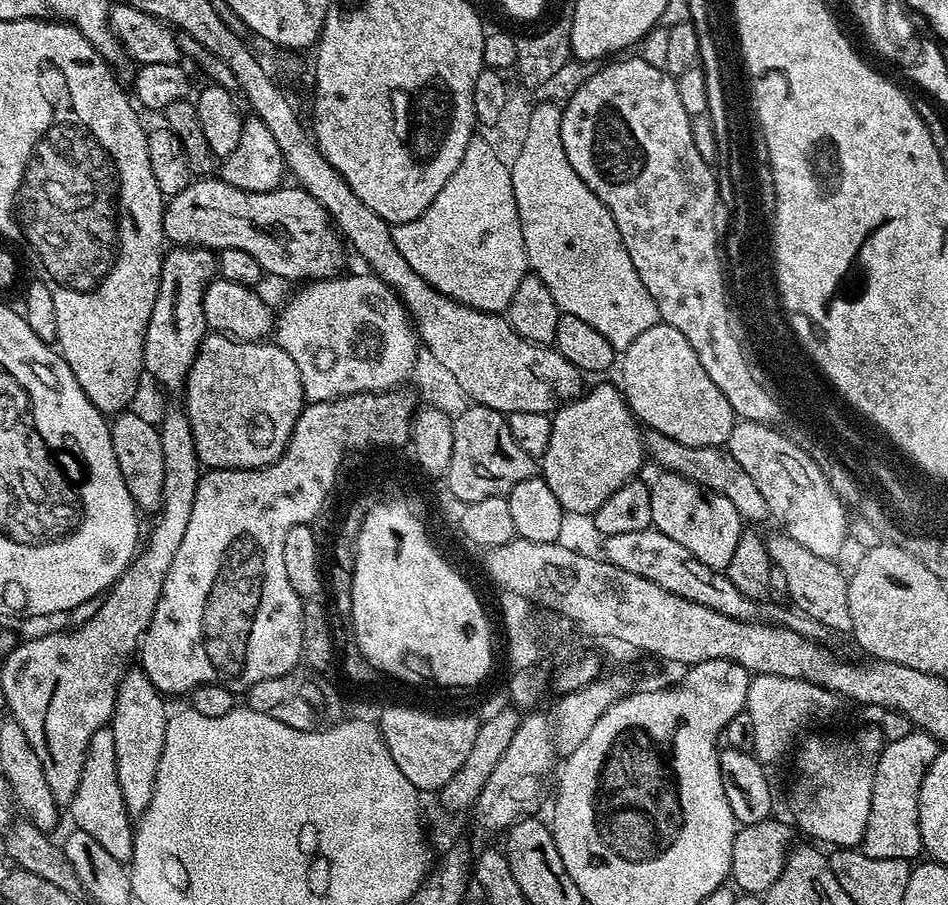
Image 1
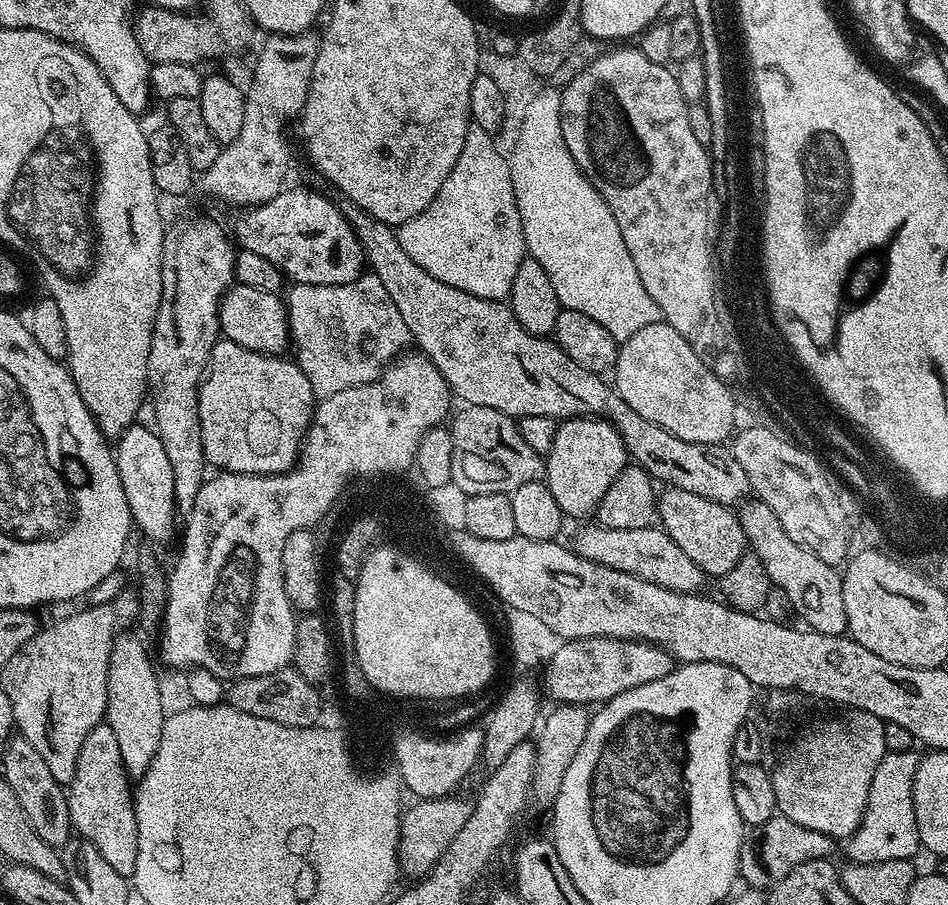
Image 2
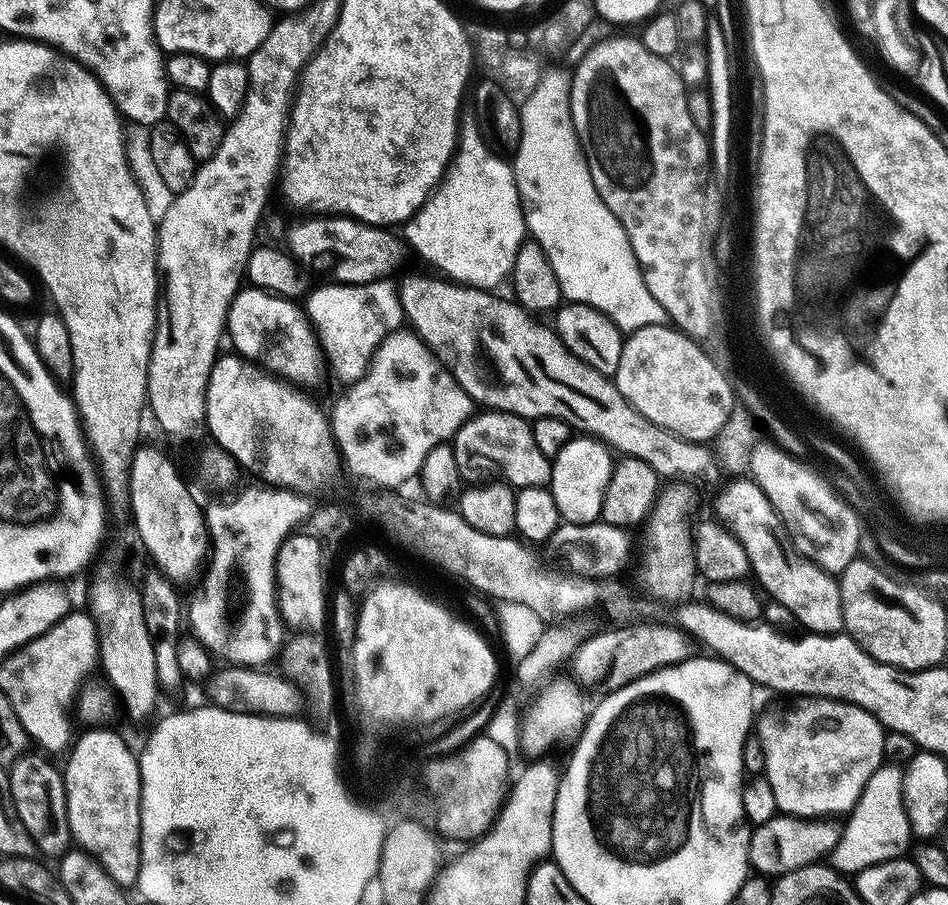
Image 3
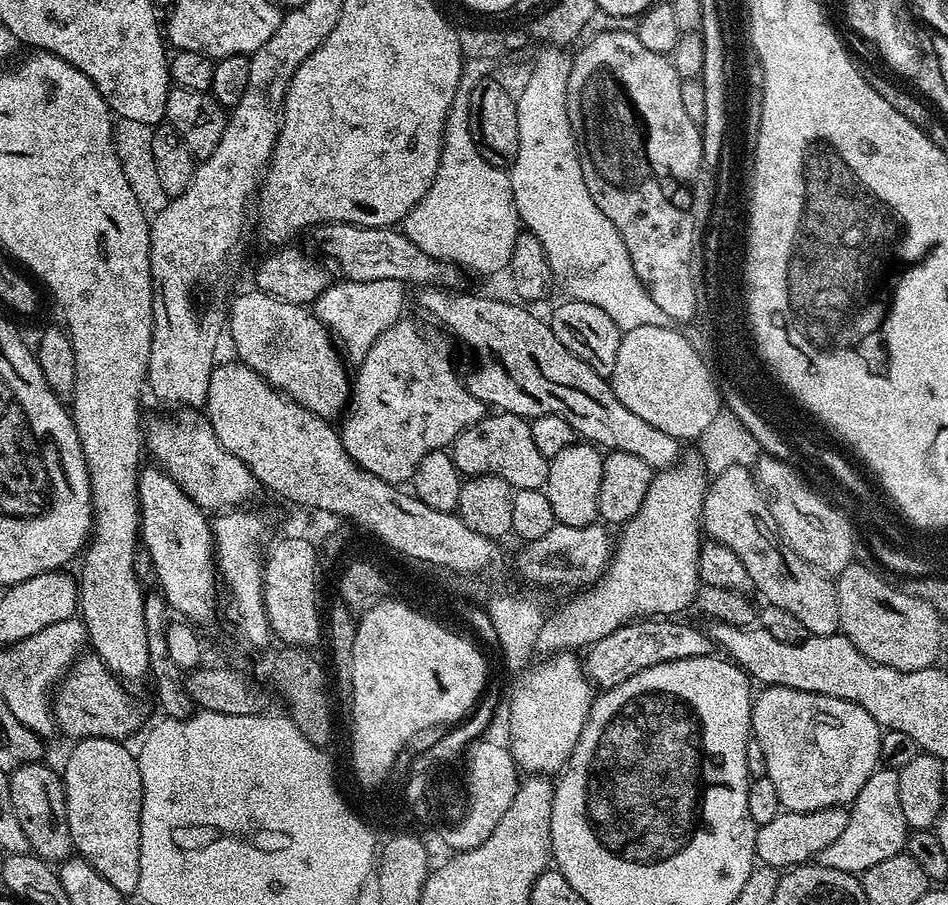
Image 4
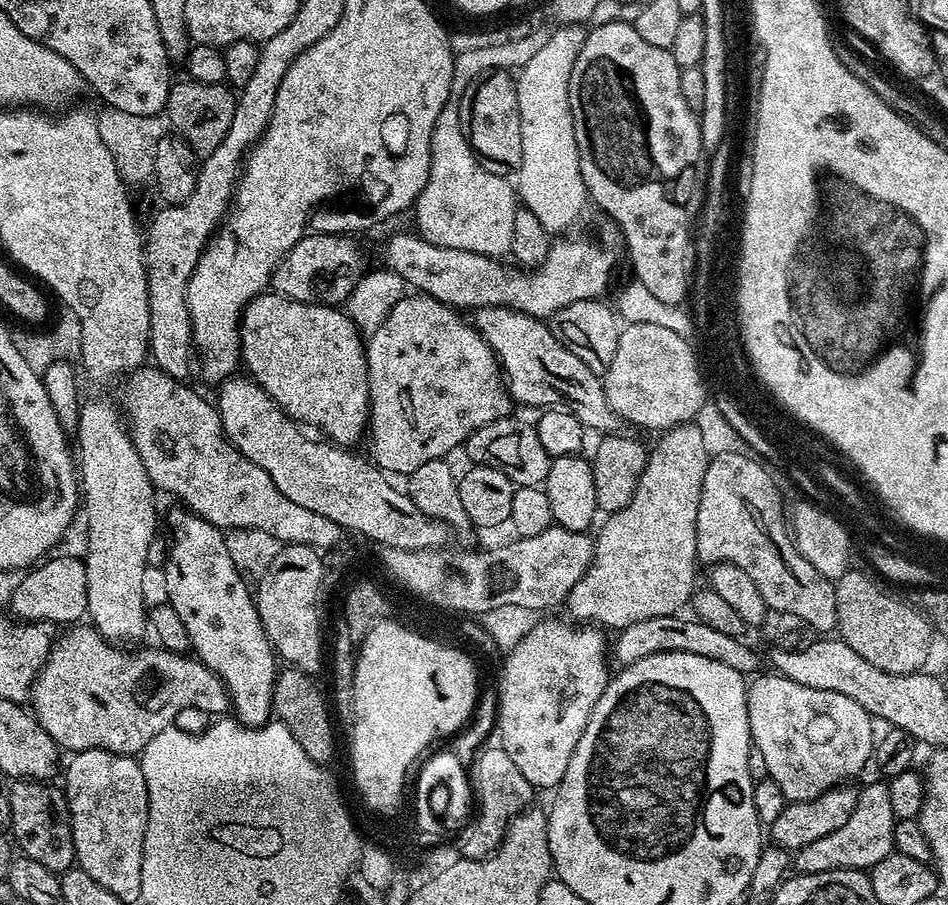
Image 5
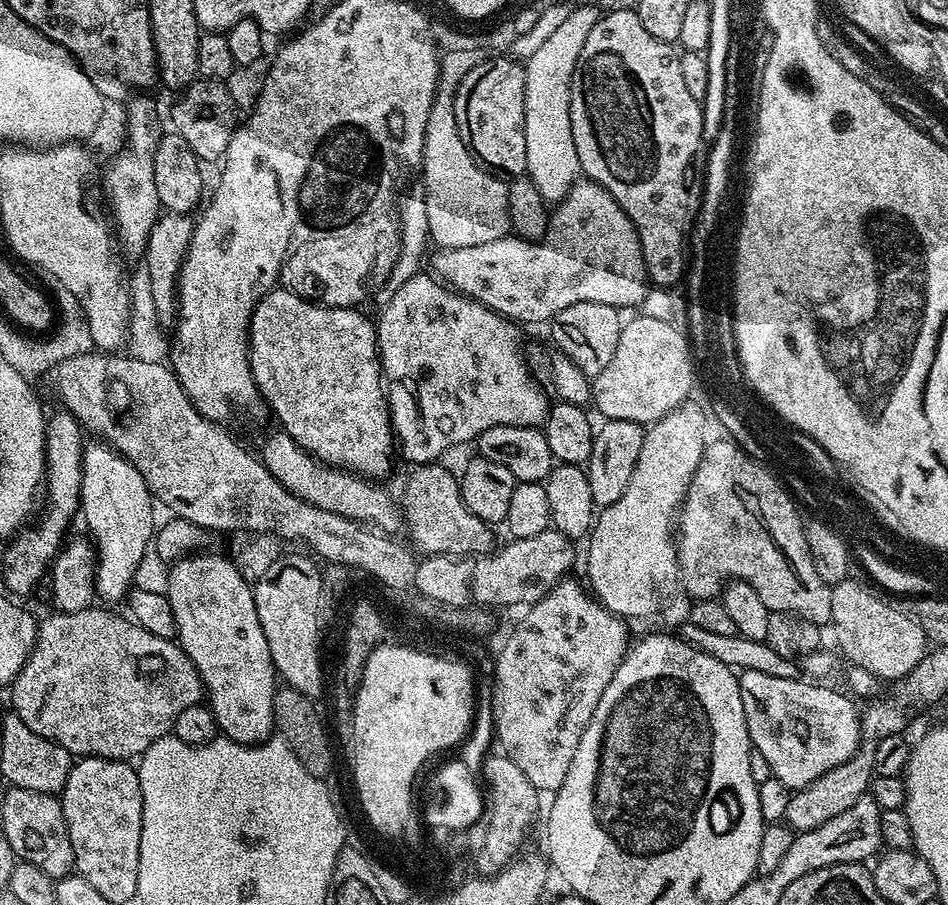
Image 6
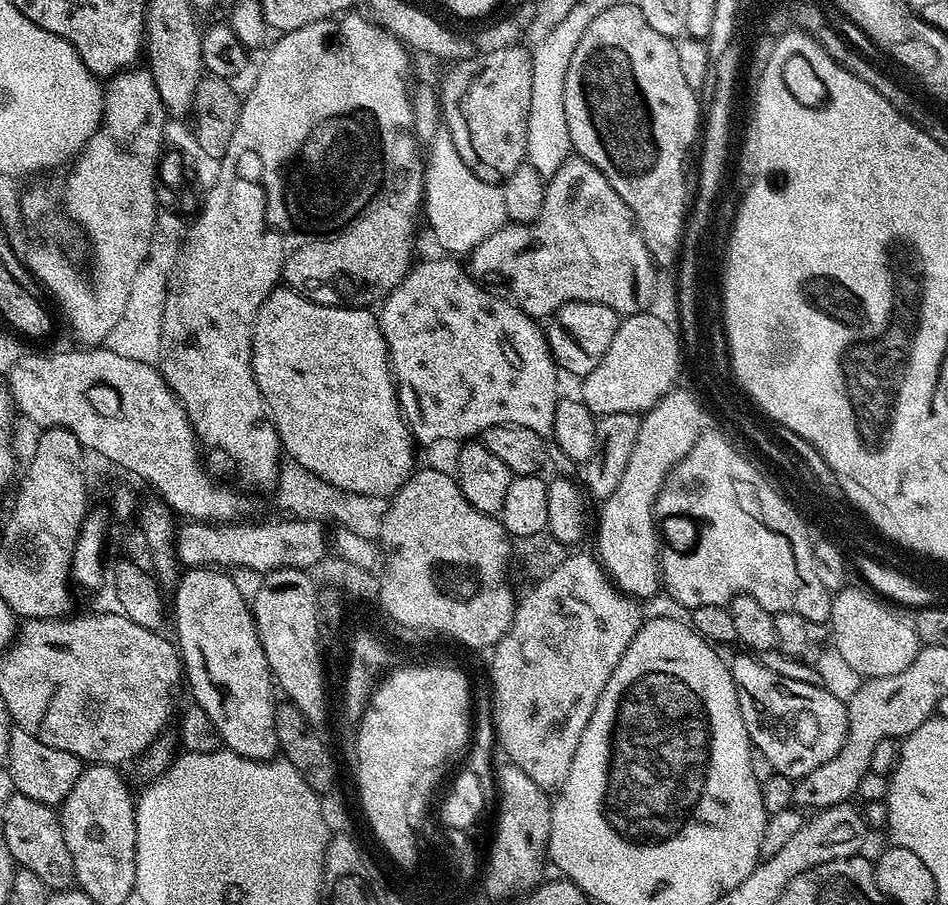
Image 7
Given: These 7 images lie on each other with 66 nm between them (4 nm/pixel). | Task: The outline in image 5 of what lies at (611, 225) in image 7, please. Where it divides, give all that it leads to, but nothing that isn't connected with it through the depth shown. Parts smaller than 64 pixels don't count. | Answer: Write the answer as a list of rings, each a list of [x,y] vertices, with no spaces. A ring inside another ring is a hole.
[[[400,232],[397,236],[392,236],[384,244],[384,262],[382,262],[383,267],[390,271],[396,271],[401,275],[402,279],[409,285],[412,284],[417,293],[423,294],[425,296],[433,296],[436,300],[441,300],[444,304],[450,304],[453,308],[457,310],[464,310],[464,307],[468,307],[469,310],[475,310],[478,308],[513,308],[519,312],[524,312],[527,316],[534,316],[537,318],[551,318],[558,310],[562,310],[562,306],[570,306],[570,302],[582,302],[583,300],[594,300],[603,297],[604,291],[608,288],[608,283],[612,280],[612,256],[603,248],[600,244],[595,244],[592,240],[564,240],[568,238],[560,238],[553,243],[552,248],[548,252],[548,256],[541,264],[536,265],[535,268],[531,270],[521,270],[519,267],[511,266],[512,268],[507,268],[506,265],[500,264],[501,262],[497,257],[494,256],[479,256],[474,254],[470,250],[454,250],[453,248],[447,248],[446,246],[438,246],[437,244],[432,244],[429,240],[425,240],[423,236],[419,234],[411,234],[412,236],[407,236],[406,233]]]

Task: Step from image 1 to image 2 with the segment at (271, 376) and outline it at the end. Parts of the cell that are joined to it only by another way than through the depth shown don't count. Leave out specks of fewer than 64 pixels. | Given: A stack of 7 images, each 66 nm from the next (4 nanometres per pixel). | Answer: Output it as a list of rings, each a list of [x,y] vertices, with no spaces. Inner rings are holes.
[[[217,339],[212,348],[212,358],[208,361],[208,367],[200,381],[200,393],[198,394],[198,418],[202,426],[202,446],[204,447],[204,459],[213,469],[237,472],[238,474],[250,474],[251,476],[273,476],[279,472],[288,472],[300,458],[300,450],[304,447],[304,435],[308,433],[308,426],[312,422],[314,411],[314,395],[311,384],[306,374],[300,369],[295,359],[283,360],[280,354],[267,352],[255,352],[246,346],[238,346],[233,340]]]

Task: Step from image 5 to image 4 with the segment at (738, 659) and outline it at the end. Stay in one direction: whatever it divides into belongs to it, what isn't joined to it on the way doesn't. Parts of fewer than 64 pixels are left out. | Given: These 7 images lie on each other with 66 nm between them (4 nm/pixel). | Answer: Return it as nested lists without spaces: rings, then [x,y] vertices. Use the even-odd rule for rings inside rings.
[[[645,618],[633,620],[631,624],[623,624],[614,634],[606,634],[598,643],[587,649],[586,671],[589,679],[597,689],[607,690],[626,682],[626,678],[634,678],[642,670],[650,666],[658,666],[662,662],[674,662],[682,658],[698,658],[713,655],[714,640],[700,628],[692,624],[683,624],[680,618]]]

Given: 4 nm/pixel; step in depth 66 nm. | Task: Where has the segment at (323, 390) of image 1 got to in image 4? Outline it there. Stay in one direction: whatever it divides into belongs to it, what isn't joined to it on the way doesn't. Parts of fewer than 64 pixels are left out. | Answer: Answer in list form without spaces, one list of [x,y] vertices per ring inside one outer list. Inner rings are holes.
[[[378,279],[373,282],[354,283],[352,281],[339,281],[333,284],[319,297],[314,304],[314,311],[321,321],[341,340],[352,354],[363,356],[368,348],[377,340],[378,334],[384,333],[390,326],[397,323],[403,315],[404,292],[406,286],[396,279]]]

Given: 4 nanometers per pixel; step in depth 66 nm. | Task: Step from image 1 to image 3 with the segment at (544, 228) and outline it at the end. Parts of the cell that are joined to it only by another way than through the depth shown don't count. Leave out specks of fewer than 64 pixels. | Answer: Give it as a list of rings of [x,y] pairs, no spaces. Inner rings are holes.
[[[545,67],[540,73],[537,85],[534,90],[530,91],[529,97],[519,105],[520,113],[520,138],[514,145],[516,157],[511,157],[512,173],[516,179],[518,186],[518,194],[520,195],[520,204],[524,208],[524,226],[527,235],[535,240],[536,244],[542,248],[546,254],[546,258],[550,262],[550,266],[554,266],[554,278],[558,278],[558,286],[560,287],[560,295],[565,301],[574,304],[585,304],[594,310],[598,310],[602,314],[606,314],[606,318],[610,318],[610,322],[614,322],[614,326],[618,326],[621,332],[627,334],[637,332],[639,328],[646,326],[654,326],[655,324],[668,324],[669,319],[666,310],[662,310],[662,306],[658,306],[658,302],[654,298],[654,294],[650,294],[650,290],[646,290],[646,282],[642,278],[642,270],[638,266],[638,262],[634,258],[634,250],[630,250],[630,242],[626,238],[626,230],[622,230],[622,226],[618,222],[618,218],[614,218],[614,214],[610,214],[610,210],[602,198],[598,198],[598,192],[594,190],[594,184],[590,178],[590,170],[584,161],[584,155],[580,149],[580,143],[576,138],[576,131],[572,126],[570,118],[570,86],[572,78],[569,69],[564,68],[547,68]]]

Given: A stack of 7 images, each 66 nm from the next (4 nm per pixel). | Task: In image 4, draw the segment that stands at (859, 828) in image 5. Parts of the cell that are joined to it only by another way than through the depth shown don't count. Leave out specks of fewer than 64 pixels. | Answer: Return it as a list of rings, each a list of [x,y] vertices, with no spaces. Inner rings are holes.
[[[880,766],[852,801],[846,831],[816,855],[815,863],[824,868],[862,874],[870,866],[905,851],[908,835],[910,829],[906,818],[902,818],[902,805],[898,803],[898,771]]]

